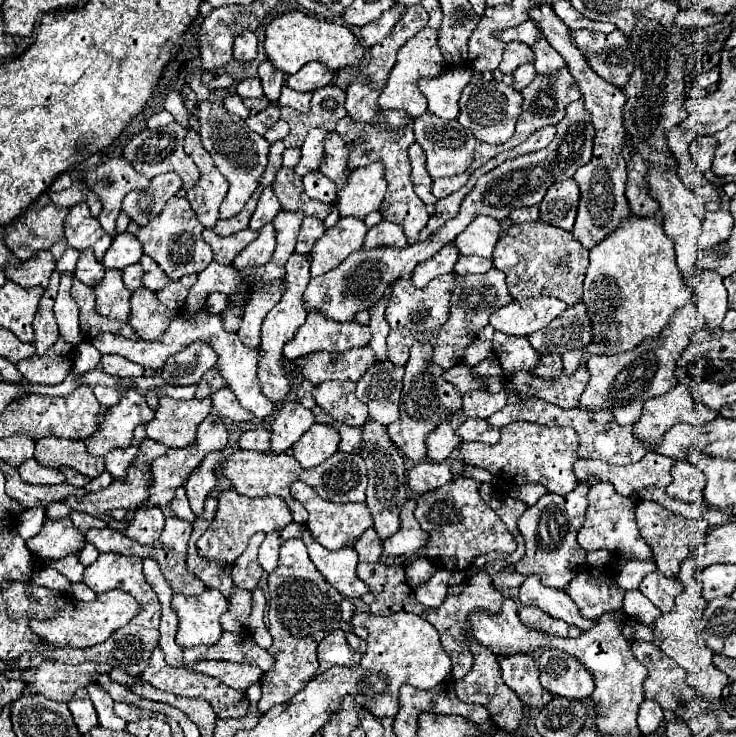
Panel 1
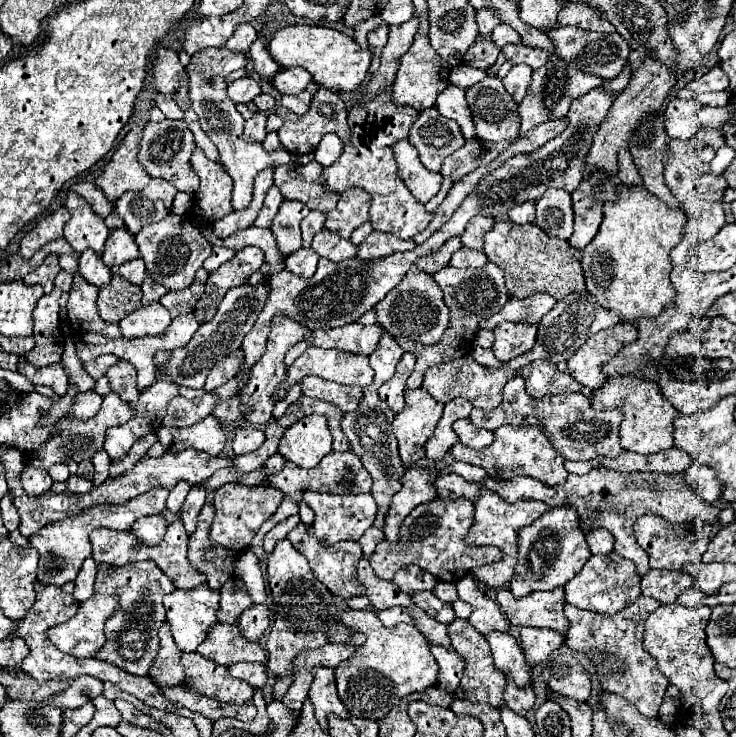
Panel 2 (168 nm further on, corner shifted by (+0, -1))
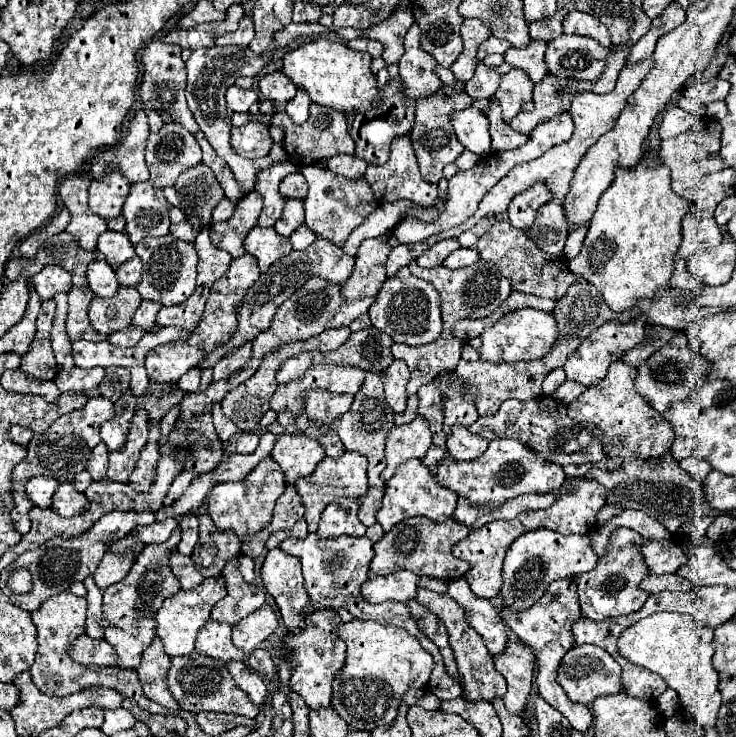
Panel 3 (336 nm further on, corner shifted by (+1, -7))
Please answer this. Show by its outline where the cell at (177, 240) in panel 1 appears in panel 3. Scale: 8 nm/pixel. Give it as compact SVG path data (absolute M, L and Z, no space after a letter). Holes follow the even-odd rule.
M167 234L151 240L141 240L135 246L135 252L143 262L143 280L137 286L143 300L155 300L155 302L161 302L163 306L169 306L169 304L181 304L193 294L195 276L197 276L195 268L197 268L199 256L191 242L183 242Z

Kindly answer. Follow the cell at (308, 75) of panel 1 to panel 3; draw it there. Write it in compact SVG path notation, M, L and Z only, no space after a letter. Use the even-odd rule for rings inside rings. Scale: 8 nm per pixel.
M273 72L273 74L267 74L261 78L259 90L267 100L289 102L295 96L297 86L283 72Z

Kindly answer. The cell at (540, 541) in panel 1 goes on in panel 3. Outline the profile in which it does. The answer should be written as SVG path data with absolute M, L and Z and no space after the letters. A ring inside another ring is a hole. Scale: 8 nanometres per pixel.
M549 528L531 530L519 536L507 550L503 564L501 600L513 610L525 610L545 594L551 582L589 572L595 566L595 562L597 558L591 546L587 546L587 538L563 538L561 534Z

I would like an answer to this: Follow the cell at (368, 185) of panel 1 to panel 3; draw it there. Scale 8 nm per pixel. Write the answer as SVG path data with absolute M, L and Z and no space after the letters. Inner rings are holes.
M317 164L299 168L299 172L307 178L309 194L303 200L305 202L305 224L321 238L327 238L335 246L343 246L347 236L365 222L365 218L379 206L375 202L375 196L371 194L369 182L365 178L359 180L343 180L341 176L319 168Z

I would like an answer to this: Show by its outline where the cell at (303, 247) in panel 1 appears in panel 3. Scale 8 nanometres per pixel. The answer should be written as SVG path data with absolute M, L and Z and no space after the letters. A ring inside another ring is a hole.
M305 224L299 226L293 234L291 234L291 244L293 244L293 250L305 250L309 244L313 244L317 240L315 232L311 232Z

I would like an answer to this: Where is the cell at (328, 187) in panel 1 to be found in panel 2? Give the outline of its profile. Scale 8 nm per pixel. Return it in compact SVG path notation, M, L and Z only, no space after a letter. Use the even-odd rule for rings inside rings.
M392 86L380 92L376 100L362 100L354 104L354 108L348 114L348 126L354 138L350 138L350 142L344 144L342 156L322 174L322 184L328 192L342 192L352 186L362 186L366 192L370 192L372 228L380 232L390 232L406 240L424 230L432 220L432 214L426 212L426 208L408 192L404 182L396 176L396 160L392 152L392 144L398 138L408 138L410 126L416 120L416 116L418 112L414 108L398 106L392 102Z

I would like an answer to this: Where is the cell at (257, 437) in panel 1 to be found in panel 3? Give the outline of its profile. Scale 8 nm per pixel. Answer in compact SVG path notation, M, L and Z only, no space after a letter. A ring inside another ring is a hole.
M243 432L237 440L237 452L239 454L251 454L259 444L259 436L253 432Z

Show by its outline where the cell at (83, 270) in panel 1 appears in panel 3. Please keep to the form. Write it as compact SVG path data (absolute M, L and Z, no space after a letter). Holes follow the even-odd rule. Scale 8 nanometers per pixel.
M93 260L87 268L87 280L89 288L99 298L109 298L119 290L119 282L115 276L115 270L107 266L105 260Z

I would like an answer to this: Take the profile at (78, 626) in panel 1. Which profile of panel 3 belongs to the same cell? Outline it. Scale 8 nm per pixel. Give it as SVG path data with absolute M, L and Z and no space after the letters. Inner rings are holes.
M81 634L71 642L69 656L71 656L71 660L85 664L85 666L89 666L89 664L117 666L113 646L109 646L107 640L93 640L87 634Z

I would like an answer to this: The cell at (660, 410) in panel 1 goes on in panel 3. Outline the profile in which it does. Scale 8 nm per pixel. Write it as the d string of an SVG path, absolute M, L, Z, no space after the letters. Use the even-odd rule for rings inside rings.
M617 360L609 366L607 376L593 388L587 388L583 398L579 402L573 402L567 406L569 418L575 418L579 422L589 422L601 428L603 432L603 450L607 456L615 458L661 458L671 450L673 444L673 428L671 424L653 410L653 406L635 390L635 376L637 368Z

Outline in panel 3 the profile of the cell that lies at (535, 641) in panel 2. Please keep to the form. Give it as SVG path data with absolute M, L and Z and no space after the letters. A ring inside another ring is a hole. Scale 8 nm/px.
M511 640L507 644L507 650L495 656L493 660L497 672L501 672L507 680L507 694L503 696L505 708L507 712L521 716L531 698L531 684L537 656L531 646Z

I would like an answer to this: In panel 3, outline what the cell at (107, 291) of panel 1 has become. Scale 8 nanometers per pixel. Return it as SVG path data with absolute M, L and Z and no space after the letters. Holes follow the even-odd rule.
M121 286L113 298L93 298L89 306L89 320L97 332L111 334L131 324L139 304L141 294L135 288Z

